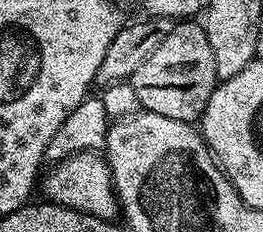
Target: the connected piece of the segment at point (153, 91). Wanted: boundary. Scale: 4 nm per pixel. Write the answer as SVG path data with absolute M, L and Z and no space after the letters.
M177 23L167 39L151 51L151 59L135 71L131 84L135 87L135 95L139 95L144 112L193 123L204 113L218 81L215 55L212 54L211 43L207 43L204 24Z

